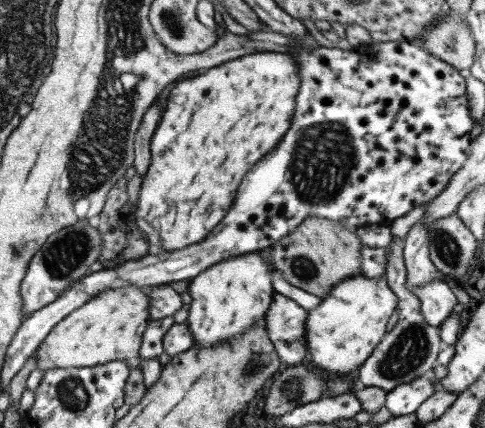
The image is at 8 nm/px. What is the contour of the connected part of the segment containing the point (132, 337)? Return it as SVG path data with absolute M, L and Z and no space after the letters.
M124 285L106 289L58 321L32 353L35 368L65 369L93 367L107 361L126 361L133 369L140 363L137 350L148 321L148 297L151 286Z

